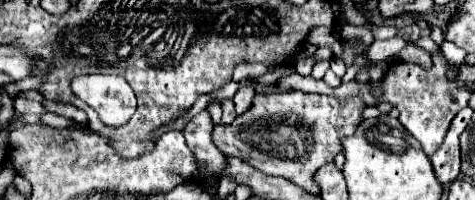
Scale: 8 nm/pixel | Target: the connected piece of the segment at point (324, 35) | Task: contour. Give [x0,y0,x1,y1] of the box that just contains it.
[308,29,342,55]

